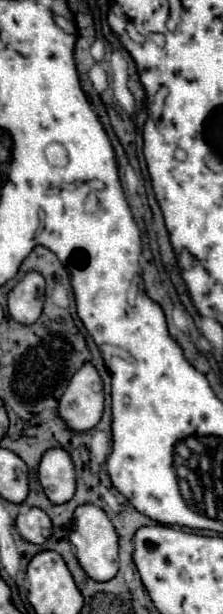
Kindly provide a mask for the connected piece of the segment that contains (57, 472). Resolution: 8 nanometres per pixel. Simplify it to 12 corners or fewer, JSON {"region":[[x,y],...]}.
{"region":[[49,449],[39,481],[51,503],[75,493],[75,469],[63,449]]}

